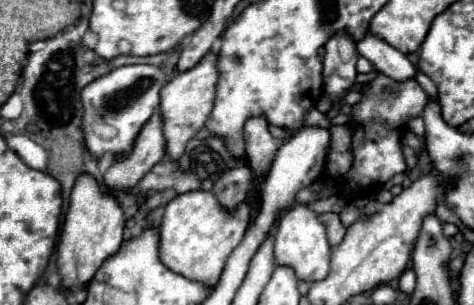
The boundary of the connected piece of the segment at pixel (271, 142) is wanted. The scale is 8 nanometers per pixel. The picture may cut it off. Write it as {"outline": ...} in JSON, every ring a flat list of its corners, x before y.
{"outline":[[253,115,245,123,245,147,247,161,255,175,263,175,269,171,273,157,279,149,275,139,269,133,269,121,263,115]]}

